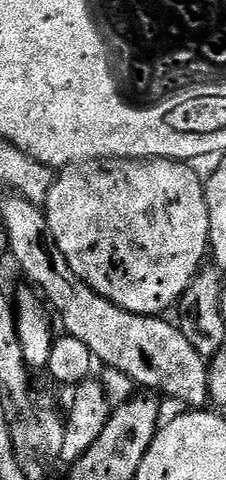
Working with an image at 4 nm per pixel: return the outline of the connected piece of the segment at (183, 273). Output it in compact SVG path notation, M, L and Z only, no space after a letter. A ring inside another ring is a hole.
M90 160L82 164L71 165L59 173L53 179L52 189L48 192L46 201L46 215L48 225L52 231L54 242L58 242L58 250L66 254L66 262L102 298L130 310L134 314L143 316L159 316L167 313L167 308L177 303L184 291L190 286L190 282L195 278L205 263L210 252L208 235L210 234L210 214L206 206L206 194L204 193L205 181L200 180L200 176L195 172L191 163L182 160Z

